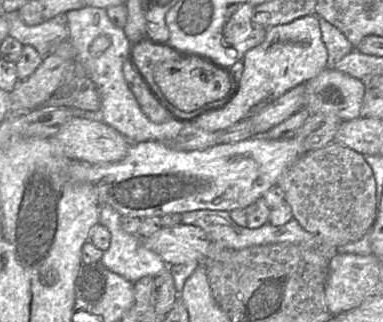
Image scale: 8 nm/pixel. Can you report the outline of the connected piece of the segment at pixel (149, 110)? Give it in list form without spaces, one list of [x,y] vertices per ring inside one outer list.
[[[131,55],[124,62],[123,74],[142,111],[151,121],[164,123],[171,120],[171,112],[161,104],[149,83],[142,78]]]

